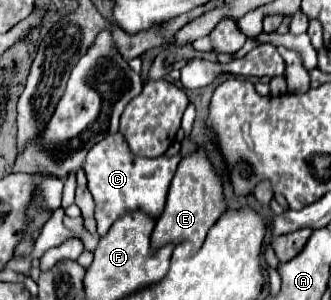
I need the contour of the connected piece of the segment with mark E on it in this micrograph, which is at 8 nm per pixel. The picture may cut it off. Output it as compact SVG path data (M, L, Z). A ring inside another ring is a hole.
M195 152L179 162L177 174L171 182L167 204L163 214L157 218L155 230L151 234L151 248L157 250L167 244L189 242L193 252L197 252L209 232L209 228L217 222L217 218L225 212L223 188L219 176L213 172L207 156L203 152Z

